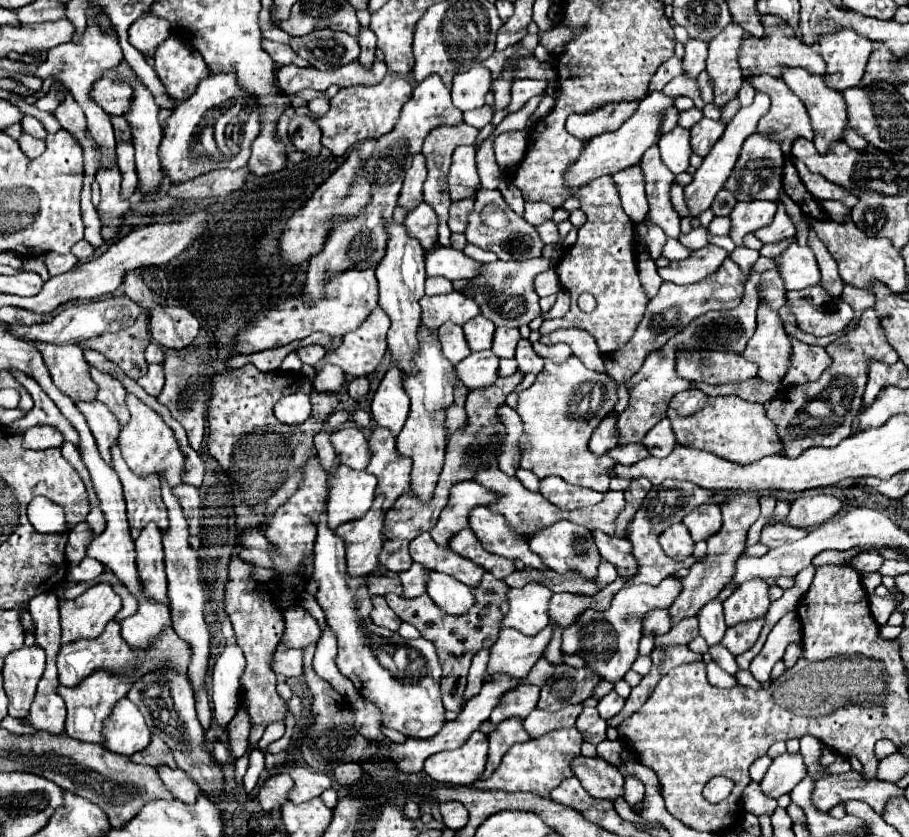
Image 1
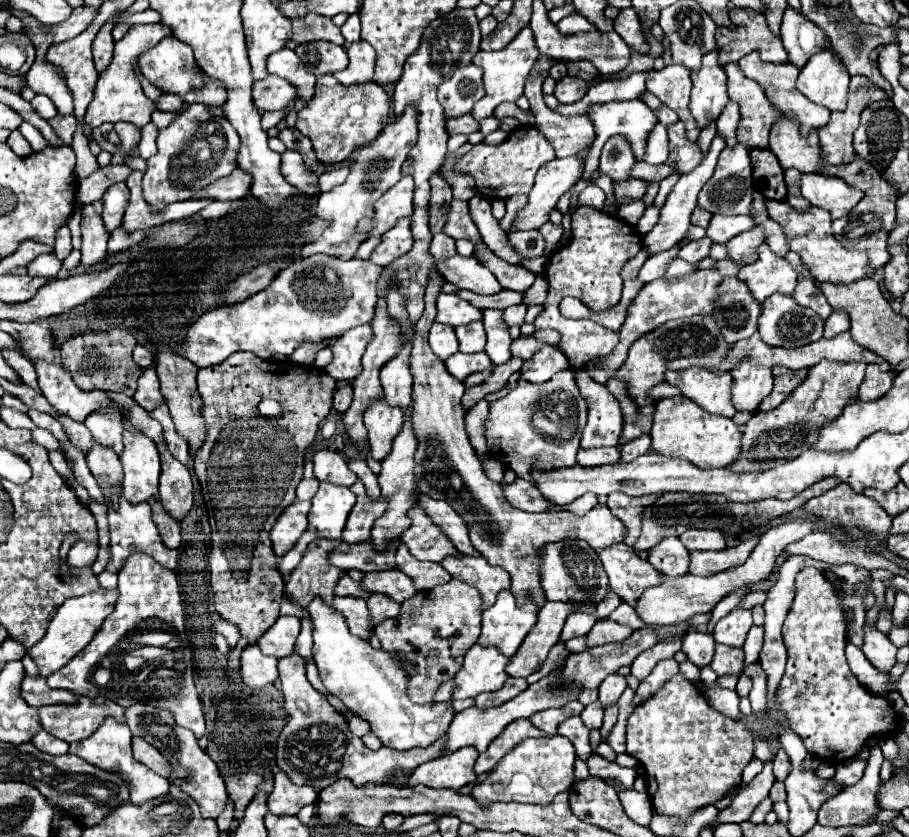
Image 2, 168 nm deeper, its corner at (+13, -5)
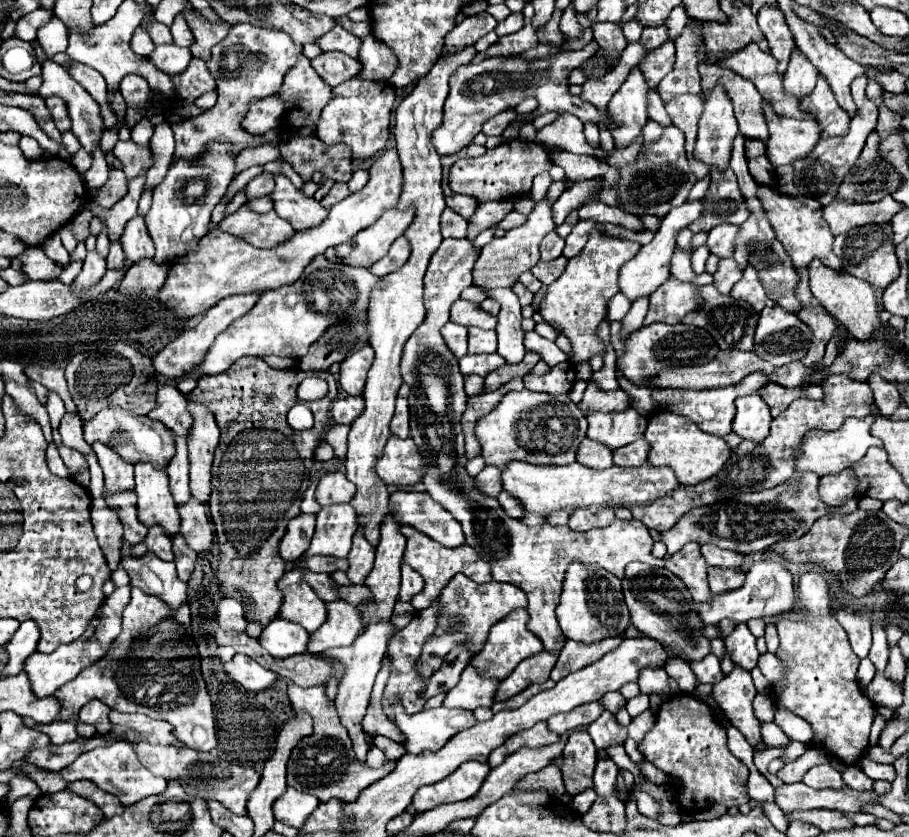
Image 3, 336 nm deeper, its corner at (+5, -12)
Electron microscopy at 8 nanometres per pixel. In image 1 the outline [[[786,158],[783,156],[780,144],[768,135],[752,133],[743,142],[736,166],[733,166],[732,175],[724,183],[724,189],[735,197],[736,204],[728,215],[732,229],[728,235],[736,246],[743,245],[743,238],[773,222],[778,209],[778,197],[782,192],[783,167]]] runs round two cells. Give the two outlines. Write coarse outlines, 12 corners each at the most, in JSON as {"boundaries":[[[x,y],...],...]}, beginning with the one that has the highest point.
{"boundaries":[[[768,135],[743,142],[724,183],[736,202],[778,203],[786,158]],[[736,202],[728,235],[736,246],[773,222],[778,203]]]}

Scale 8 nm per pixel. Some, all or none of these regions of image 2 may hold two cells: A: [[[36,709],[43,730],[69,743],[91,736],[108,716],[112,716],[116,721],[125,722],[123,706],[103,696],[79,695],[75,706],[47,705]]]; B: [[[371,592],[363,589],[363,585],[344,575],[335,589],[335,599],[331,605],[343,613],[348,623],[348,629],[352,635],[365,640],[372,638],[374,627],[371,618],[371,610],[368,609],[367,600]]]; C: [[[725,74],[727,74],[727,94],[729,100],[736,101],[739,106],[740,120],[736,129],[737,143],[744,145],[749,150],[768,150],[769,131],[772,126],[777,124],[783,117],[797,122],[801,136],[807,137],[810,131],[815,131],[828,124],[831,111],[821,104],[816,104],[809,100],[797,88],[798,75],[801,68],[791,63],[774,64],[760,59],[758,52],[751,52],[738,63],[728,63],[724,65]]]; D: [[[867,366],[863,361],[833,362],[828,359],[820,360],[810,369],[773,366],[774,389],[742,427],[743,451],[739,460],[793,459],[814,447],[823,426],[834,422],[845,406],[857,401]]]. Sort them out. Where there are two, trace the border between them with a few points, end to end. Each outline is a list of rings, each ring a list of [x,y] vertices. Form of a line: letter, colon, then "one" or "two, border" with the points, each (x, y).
A: one
B: two, border (335, 596), (352, 595), (366, 601)
C: two, border (736, 63), (748, 77), (755, 79), (763, 87), (767, 97), (784, 116)
D: two, border (809, 369), (801, 382), (775, 407), (768, 410), (759, 409)

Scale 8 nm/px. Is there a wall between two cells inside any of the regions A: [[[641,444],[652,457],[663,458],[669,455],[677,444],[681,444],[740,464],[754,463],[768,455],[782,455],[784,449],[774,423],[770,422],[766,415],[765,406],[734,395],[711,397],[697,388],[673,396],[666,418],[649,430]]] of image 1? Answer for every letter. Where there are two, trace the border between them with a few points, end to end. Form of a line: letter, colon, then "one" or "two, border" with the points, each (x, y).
A: two, border (665, 418), (670, 423), (677, 443)

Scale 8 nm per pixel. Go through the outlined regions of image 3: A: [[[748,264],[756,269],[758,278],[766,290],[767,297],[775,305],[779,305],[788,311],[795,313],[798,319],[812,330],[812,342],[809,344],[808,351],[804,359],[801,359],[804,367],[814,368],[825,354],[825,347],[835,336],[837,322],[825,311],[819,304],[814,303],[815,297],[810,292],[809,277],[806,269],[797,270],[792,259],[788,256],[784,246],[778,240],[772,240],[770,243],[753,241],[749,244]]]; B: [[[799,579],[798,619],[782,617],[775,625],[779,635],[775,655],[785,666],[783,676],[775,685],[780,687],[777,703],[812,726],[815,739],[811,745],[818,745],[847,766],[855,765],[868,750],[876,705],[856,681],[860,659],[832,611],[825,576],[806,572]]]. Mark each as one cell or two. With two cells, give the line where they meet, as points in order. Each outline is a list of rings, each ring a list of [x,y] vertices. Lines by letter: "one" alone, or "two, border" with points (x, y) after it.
A: two, border (798, 270), (799, 280), (795, 294), (800, 301), (801, 308), (797, 313)
B: one

